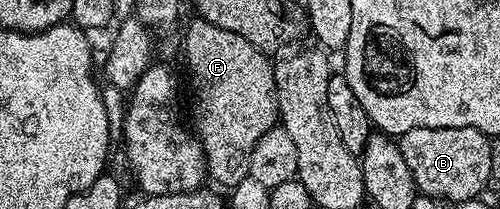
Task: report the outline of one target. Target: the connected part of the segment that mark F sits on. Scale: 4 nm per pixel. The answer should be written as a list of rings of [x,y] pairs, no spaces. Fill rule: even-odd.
[[[195,20],[188,26],[188,31],[184,34],[184,62],[188,65],[188,74],[192,77],[192,94],[196,97],[196,126],[194,125],[194,134],[199,139],[201,147],[204,150],[205,164],[207,166],[207,177],[209,179],[221,182],[225,188],[236,186],[241,180],[248,177],[248,165],[250,164],[250,152],[258,140],[270,130],[272,126],[277,125],[280,105],[276,99],[276,85],[274,84],[274,72],[272,71],[273,63],[269,55],[263,54],[250,40],[238,36],[238,32],[228,32],[226,28],[220,28],[203,20]]]

